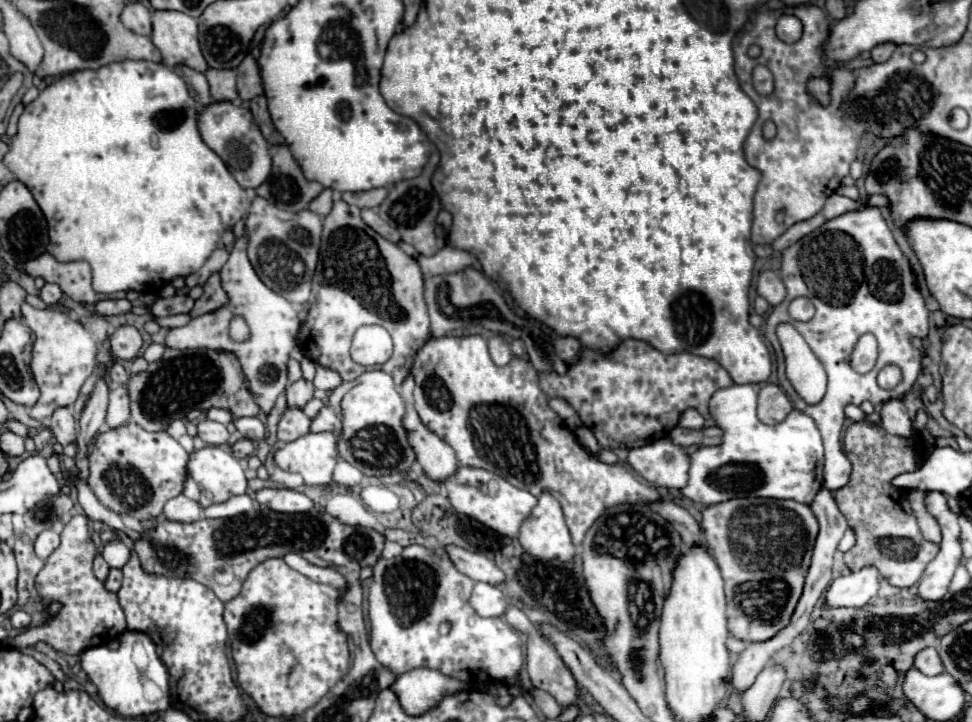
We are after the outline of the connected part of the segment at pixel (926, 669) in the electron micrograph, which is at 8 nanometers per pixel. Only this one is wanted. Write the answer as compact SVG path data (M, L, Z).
M926 648L924 652L920 652L920 656L916 656L914 660L914 668L918 668L922 674L928 674L928 676L936 676L944 672L942 660L934 648Z

